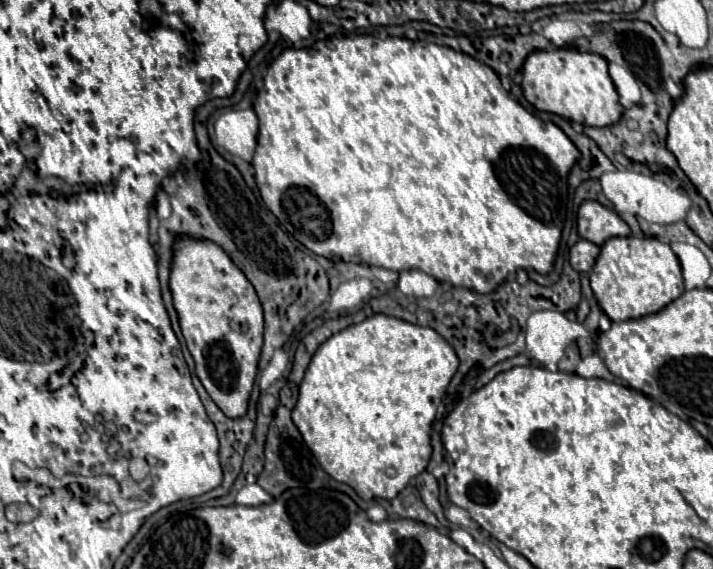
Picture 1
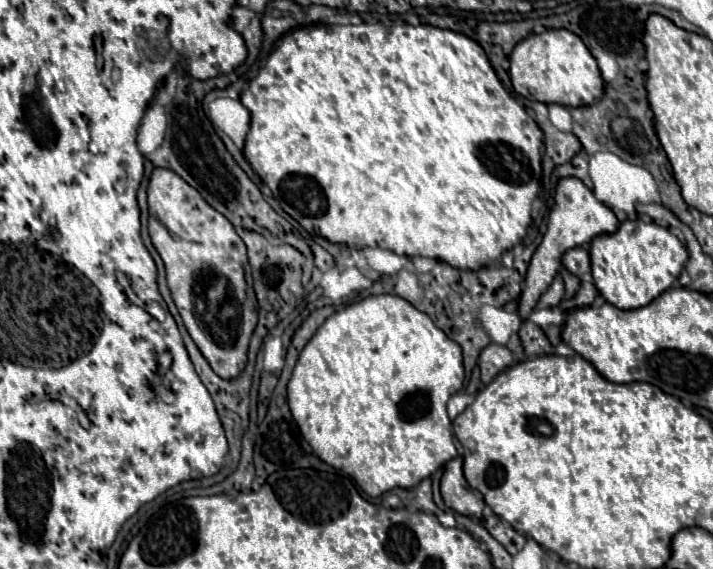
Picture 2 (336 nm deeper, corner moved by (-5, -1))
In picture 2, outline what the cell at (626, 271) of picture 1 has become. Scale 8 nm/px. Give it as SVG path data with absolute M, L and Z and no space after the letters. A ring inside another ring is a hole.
M636 219L620 223L616 233L594 237L590 243L590 261L594 285L602 297L614 307L628 311L652 303L670 289L688 261L688 251L668 229Z

